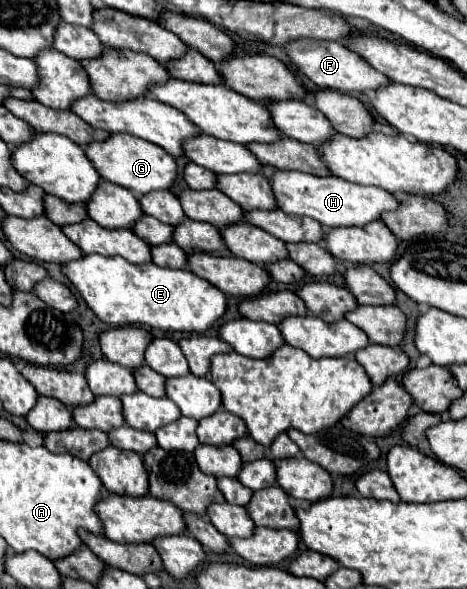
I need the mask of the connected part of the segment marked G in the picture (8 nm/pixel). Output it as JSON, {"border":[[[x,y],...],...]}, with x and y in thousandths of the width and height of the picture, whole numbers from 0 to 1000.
{"border":[[[274,226],[236,229],[231,239],[193,243],[184,250],[184,263],[193,263],[193,273],[201,277],[206,290],[236,311],[248,311],[257,317],[278,321],[287,331],[313,331],[325,324],[351,324],[364,321],[381,301],[381,280],[373,267],[364,267],[347,250],[304,239]]]}

